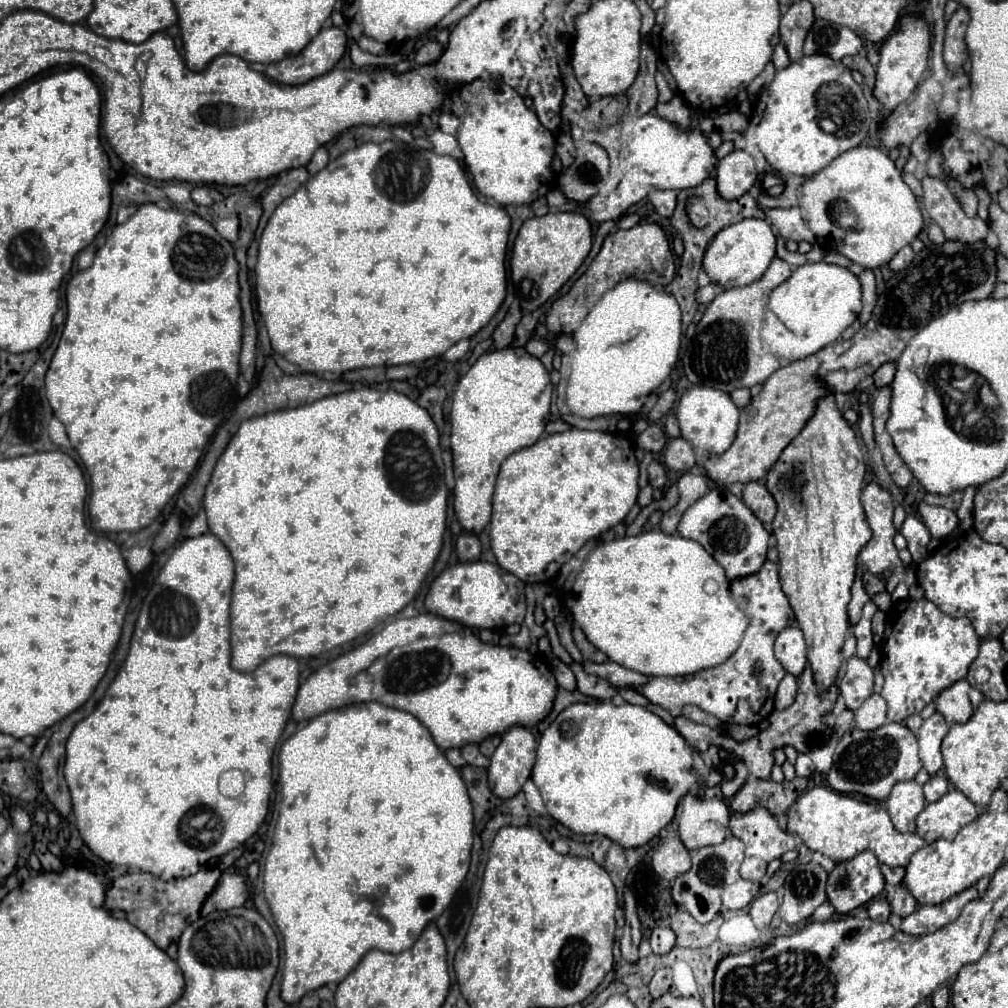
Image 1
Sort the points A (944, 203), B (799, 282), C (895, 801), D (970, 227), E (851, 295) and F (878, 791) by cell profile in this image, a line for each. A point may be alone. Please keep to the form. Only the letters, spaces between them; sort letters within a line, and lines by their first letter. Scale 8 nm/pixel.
A D
B E
C
F

